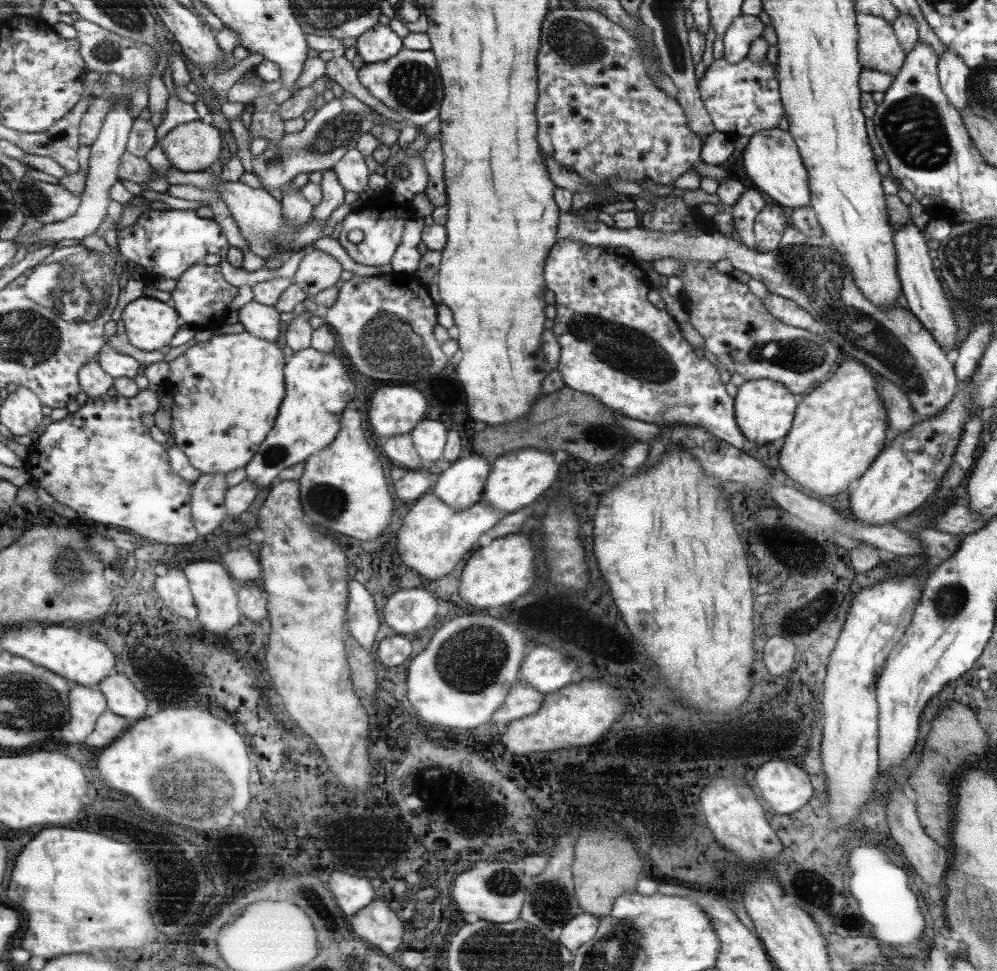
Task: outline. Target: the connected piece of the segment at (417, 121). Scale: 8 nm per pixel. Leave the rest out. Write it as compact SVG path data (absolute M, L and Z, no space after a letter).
M402 48L396 56L386 61L365 63L358 71L362 86L384 106L394 110L398 116L410 124L423 126L441 114L441 104L445 98L445 86L442 82L437 56L432 50L408 50Z

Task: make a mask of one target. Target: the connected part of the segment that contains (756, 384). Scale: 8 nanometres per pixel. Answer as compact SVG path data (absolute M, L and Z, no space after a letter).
M762 378L762 380L750 380L738 387L737 395L737 423L742 430L742 434L752 442L757 442L758 446L764 446L780 440L789 434L788 430L793 428L792 418L797 412L798 400L794 392L788 390L782 382Z

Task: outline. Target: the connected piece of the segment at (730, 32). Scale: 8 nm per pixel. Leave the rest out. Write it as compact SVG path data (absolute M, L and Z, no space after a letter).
M740 15L732 20L723 36L724 58L736 64L746 57L750 44L762 36L764 24L758 16Z

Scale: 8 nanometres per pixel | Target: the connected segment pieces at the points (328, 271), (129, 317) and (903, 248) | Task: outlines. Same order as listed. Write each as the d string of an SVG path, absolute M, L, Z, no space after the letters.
M309 250L300 262L292 282L306 294L318 294L340 280L343 267L334 256L320 250Z
M139 297L123 313L129 341L134 347L150 352L168 347L180 326L178 315L177 310L163 301Z
M912 221L902 229L895 229L895 246L897 246L897 260L899 262L899 280L901 280L902 294L908 302L908 310L920 319L922 326L930 330L930 335L940 343L943 350L948 353L956 344L956 320L950 308L950 300L946 298L944 286L940 284L940 278L936 276L936 270L932 266L932 258L928 255L926 238Z

